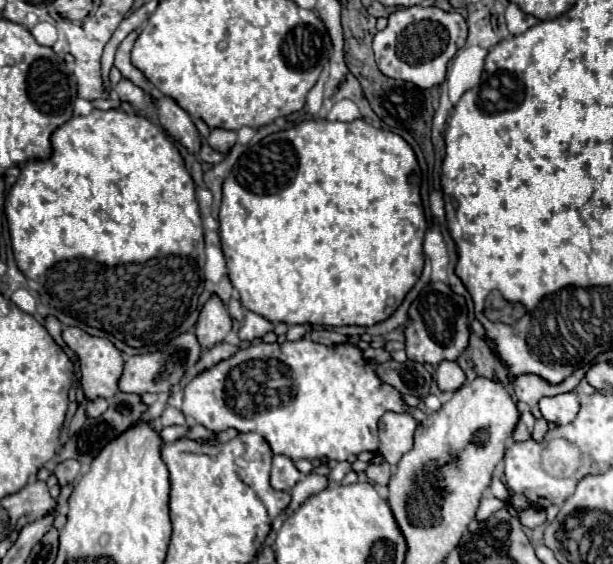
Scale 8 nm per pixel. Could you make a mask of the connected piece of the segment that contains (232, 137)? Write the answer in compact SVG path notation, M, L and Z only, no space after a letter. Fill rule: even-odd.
M214 128L206 140L208 140L208 144L210 144L214 150L218 150L218 152L228 152L228 150L236 144L236 132L232 132L232 130L222 130L222 128Z

